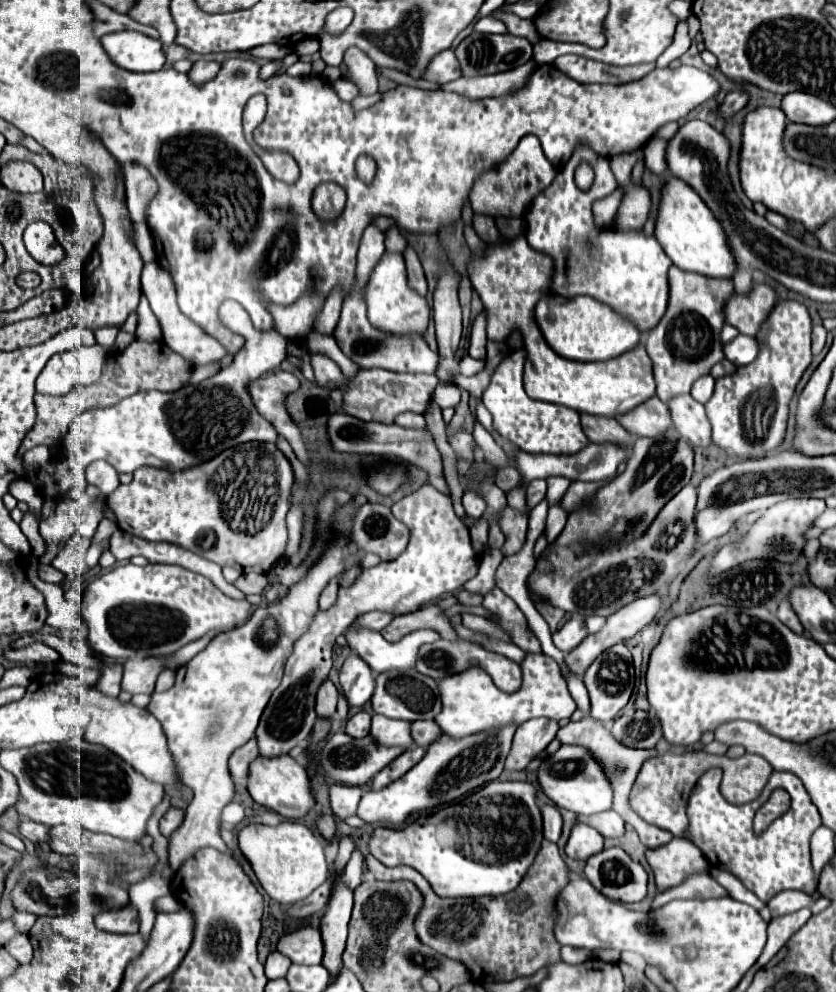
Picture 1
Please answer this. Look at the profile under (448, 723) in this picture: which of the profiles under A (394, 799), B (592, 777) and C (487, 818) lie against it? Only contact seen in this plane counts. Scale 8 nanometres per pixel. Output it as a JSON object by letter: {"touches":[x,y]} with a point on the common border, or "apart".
{"A":{"touches":[479,730]},"B":"apart","C":"apart"}

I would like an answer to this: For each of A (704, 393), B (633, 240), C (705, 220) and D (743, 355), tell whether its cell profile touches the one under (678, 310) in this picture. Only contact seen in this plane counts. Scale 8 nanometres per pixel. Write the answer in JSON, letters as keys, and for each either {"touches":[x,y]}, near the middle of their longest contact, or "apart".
{"A":{"touches":[696,380]},"B":{"touches":[666,305]},"C":{"touches":[700,273]},"D":{"touches":[722,351]}}

